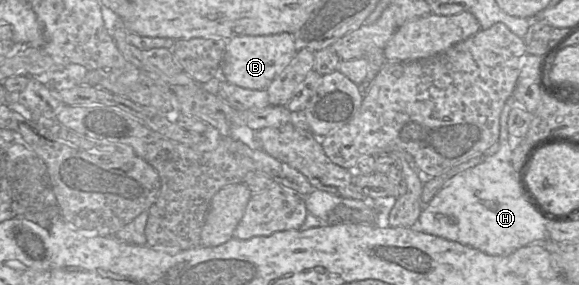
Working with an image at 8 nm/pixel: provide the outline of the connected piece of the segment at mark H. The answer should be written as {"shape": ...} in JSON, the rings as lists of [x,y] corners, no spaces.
{"shape":[[[514,95],[510,96],[500,115],[498,142],[482,154],[487,159],[452,177],[431,201],[424,205],[419,217],[422,232],[461,243],[489,255],[508,255],[521,247],[550,240],[547,237],[547,222],[524,199],[517,180],[517,172],[512,165],[508,117],[510,111],[517,106],[519,104]]]}

